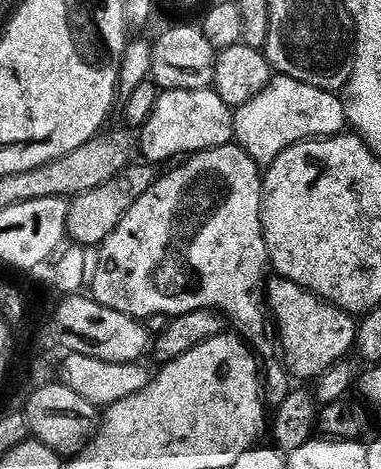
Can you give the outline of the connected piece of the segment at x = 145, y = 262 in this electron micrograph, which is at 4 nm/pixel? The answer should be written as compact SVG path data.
M235 144L204 150L201 154L191 155L187 160L181 161L180 164L181 166L177 170L170 171L165 178L164 175L157 177L152 187L133 201L132 207L122 216L108 238L100 243L97 256L97 271L90 283L90 289L92 289L90 290L91 297L95 298L98 304L102 304L106 308L114 308L114 312L129 314L131 318L139 318L141 320L147 320L155 314L175 316L186 312L194 312L195 310L215 310L223 315L227 321L229 318L240 329L238 331L239 337L263 361L264 358L268 362L274 361L275 358L277 361L278 342L270 329L269 319L266 317L266 286L262 281L265 277L264 269L267 271L270 263L268 261L266 240L262 232L262 220L260 219L260 201L264 195L261 167L257 166L256 161L242 147Z

